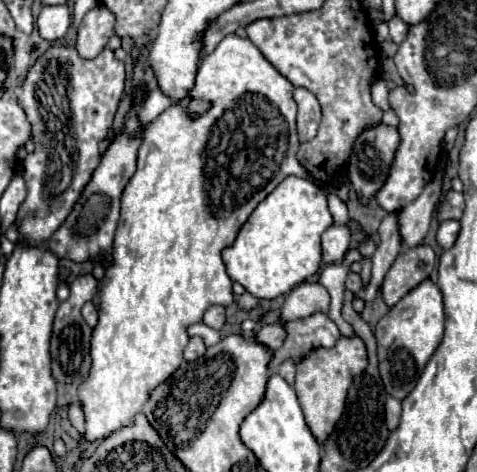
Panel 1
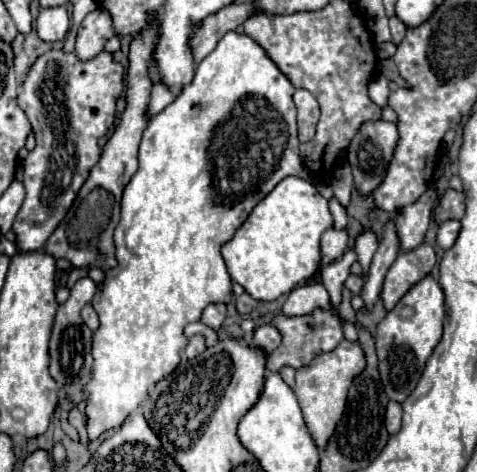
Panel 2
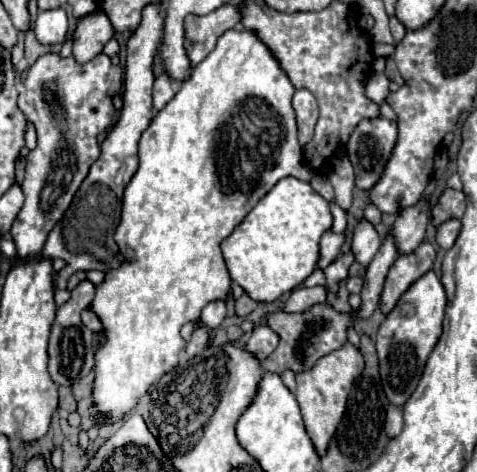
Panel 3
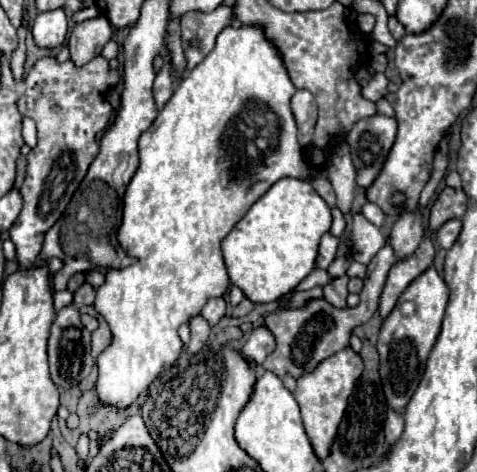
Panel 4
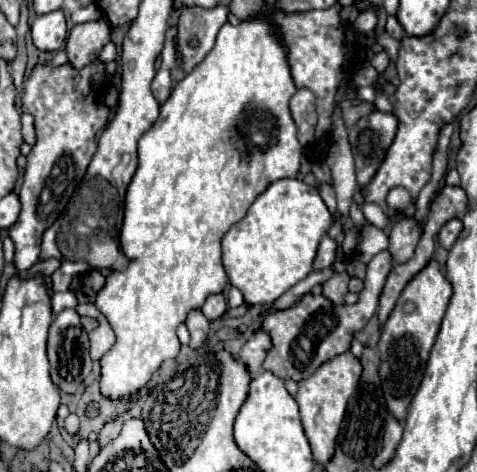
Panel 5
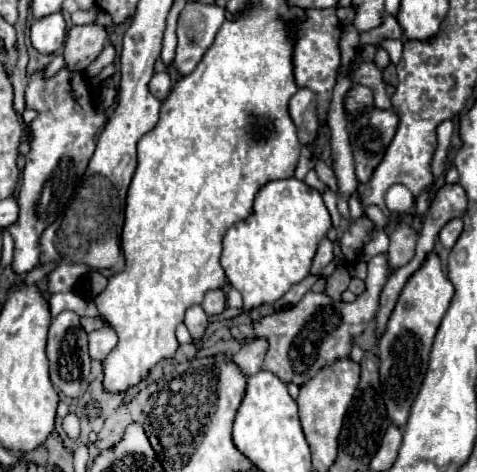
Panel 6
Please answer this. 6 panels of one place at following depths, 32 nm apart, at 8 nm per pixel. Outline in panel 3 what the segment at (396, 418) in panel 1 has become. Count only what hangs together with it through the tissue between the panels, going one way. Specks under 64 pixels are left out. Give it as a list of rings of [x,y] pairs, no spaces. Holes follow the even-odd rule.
[[[390,406],[390,408],[388,408],[388,416],[386,416],[386,424],[384,424],[388,438],[390,438],[390,440],[396,438],[396,436],[402,432],[402,426],[404,426],[402,410],[396,408],[396,406]]]

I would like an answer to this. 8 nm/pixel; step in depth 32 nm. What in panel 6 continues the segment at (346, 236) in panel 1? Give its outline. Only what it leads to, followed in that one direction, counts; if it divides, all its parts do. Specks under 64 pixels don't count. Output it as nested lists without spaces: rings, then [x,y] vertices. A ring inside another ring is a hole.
[[[324,238],[318,246],[318,252],[312,260],[312,268],[310,268],[310,274],[312,276],[320,276],[322,274],[322,268],[332,260],[332,242],[328,238]]]

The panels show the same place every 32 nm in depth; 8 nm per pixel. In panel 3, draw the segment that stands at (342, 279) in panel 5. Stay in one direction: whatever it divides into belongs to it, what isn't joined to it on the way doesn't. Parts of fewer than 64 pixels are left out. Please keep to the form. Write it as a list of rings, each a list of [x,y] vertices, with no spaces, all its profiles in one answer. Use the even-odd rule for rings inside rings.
[[[346,280],[338,282],[338,292],[330,292],[328,290],[328,302],[338,310],[338,312],[350,312],[352,308],[348,306],[348,290],[346,290]]]

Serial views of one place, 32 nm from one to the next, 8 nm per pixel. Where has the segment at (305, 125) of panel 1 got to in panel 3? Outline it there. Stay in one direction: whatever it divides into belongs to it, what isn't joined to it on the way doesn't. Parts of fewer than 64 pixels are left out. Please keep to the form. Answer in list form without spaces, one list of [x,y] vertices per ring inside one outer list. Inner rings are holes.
[[[296,90],[292,106],[296,110],[296,120],[298,120],[298,140],[304,146],[312,140],[314,126],[318,120],[318,104],[308,90]]]

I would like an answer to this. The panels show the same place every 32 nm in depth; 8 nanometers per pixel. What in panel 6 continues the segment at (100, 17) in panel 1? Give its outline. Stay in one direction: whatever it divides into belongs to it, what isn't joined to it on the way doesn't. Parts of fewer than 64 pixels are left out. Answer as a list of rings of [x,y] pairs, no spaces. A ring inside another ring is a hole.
[[[98,24],[72,26],[66,44],[64,44],[64,60],[70,72],[84,72],[90,62],[98,58],[98,54],[108,44],[108,34]]]

